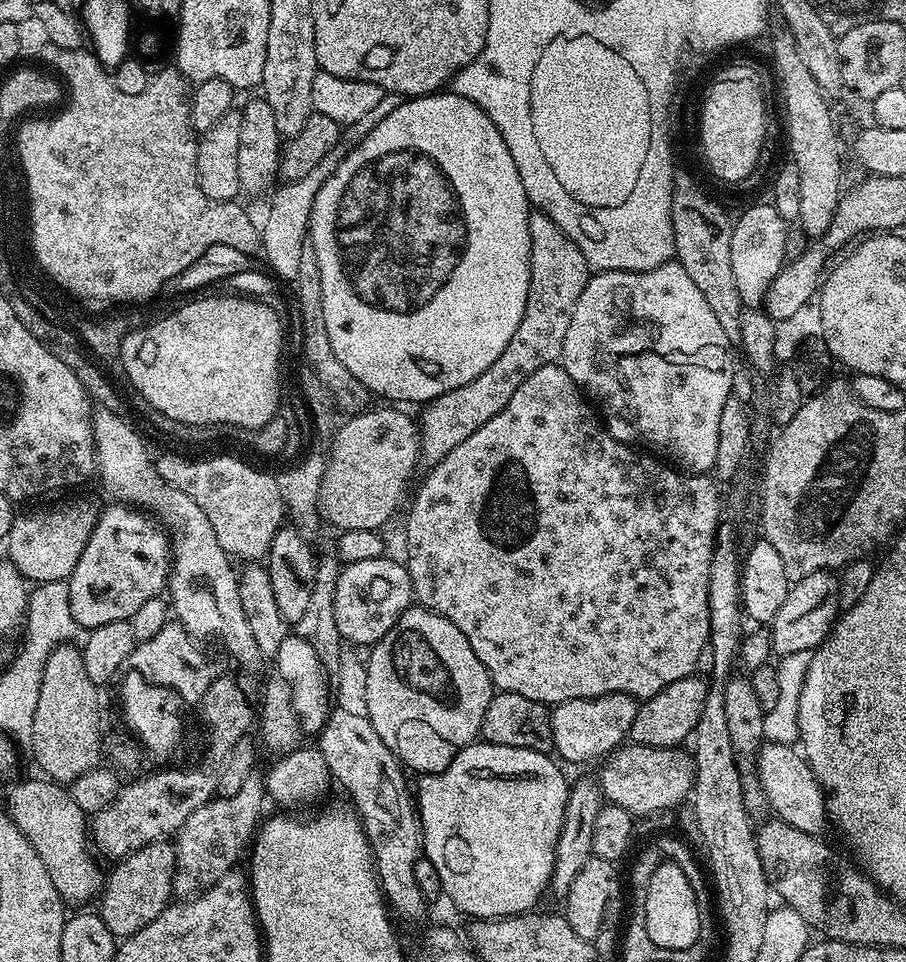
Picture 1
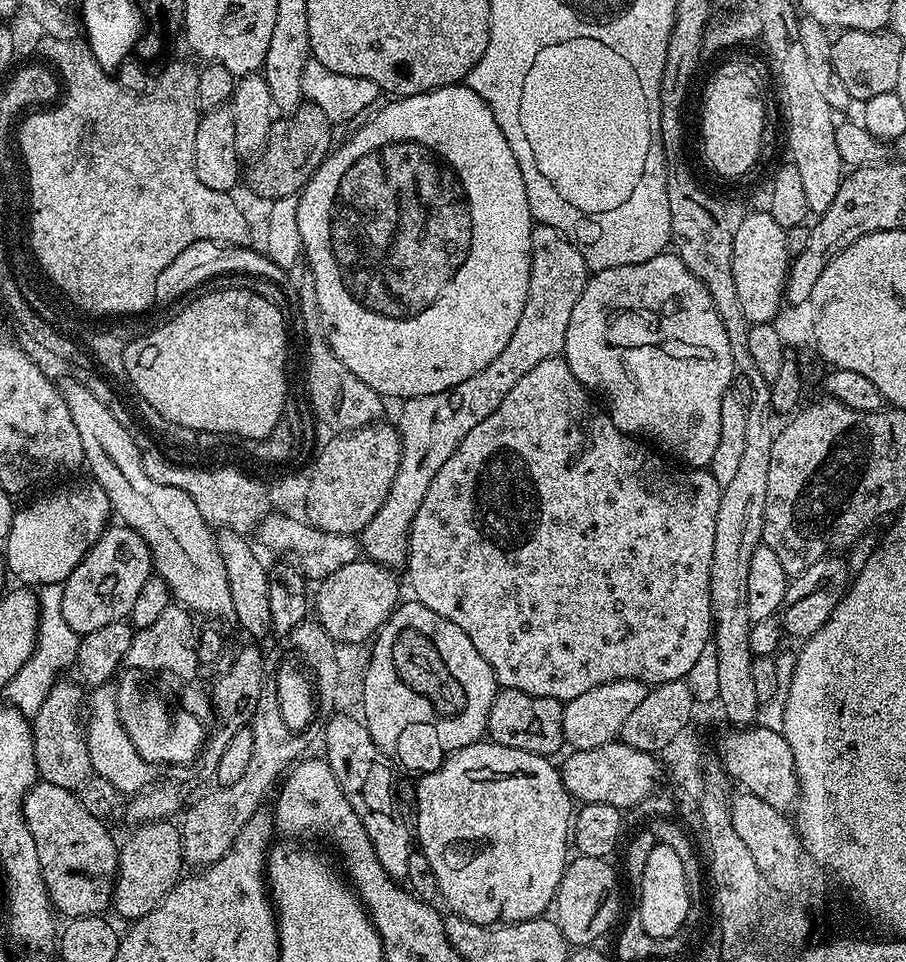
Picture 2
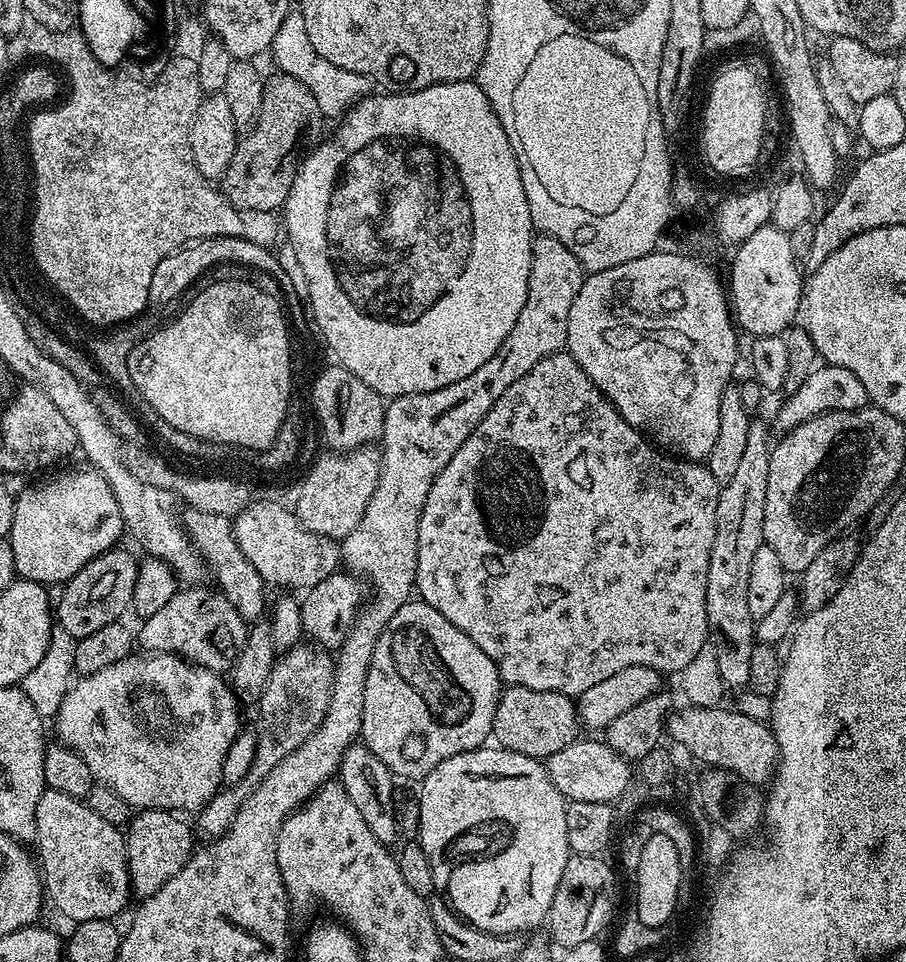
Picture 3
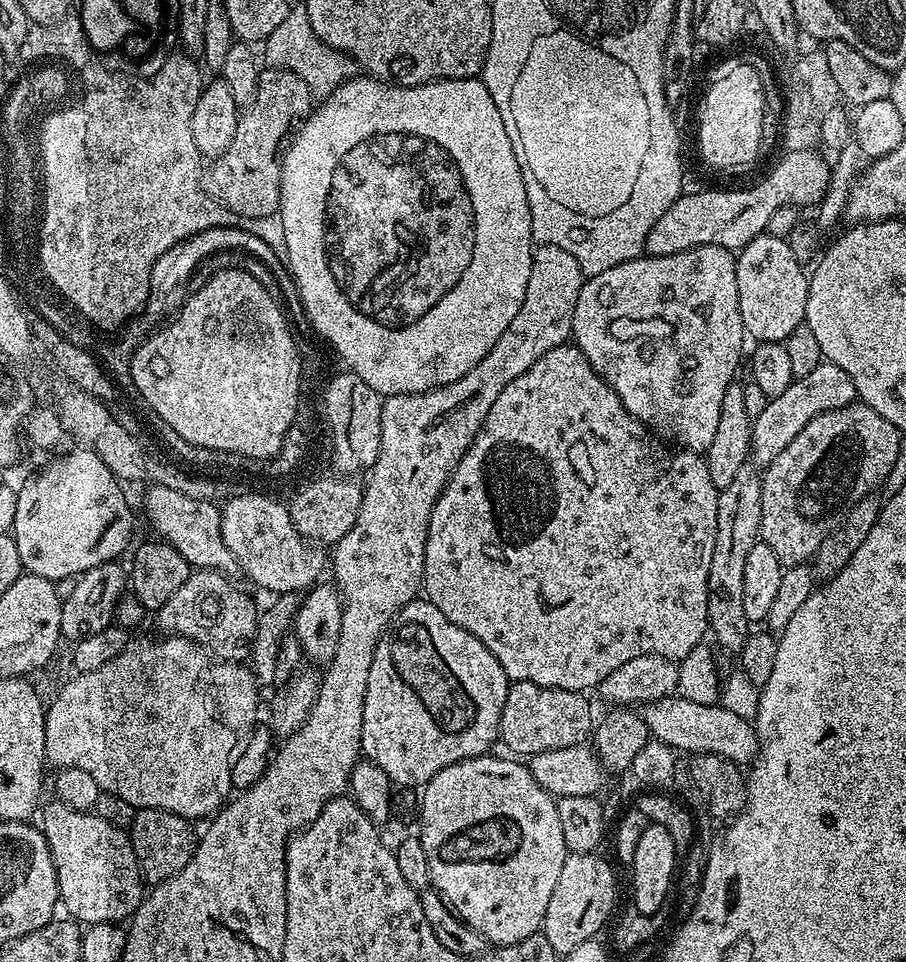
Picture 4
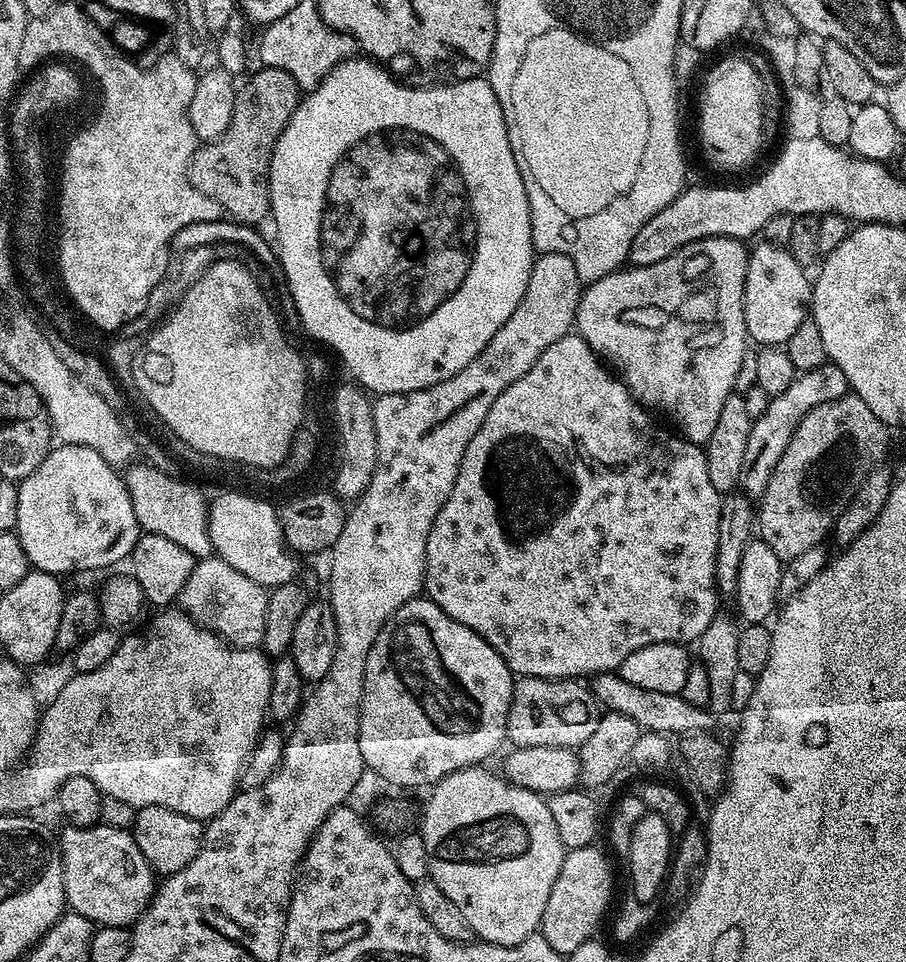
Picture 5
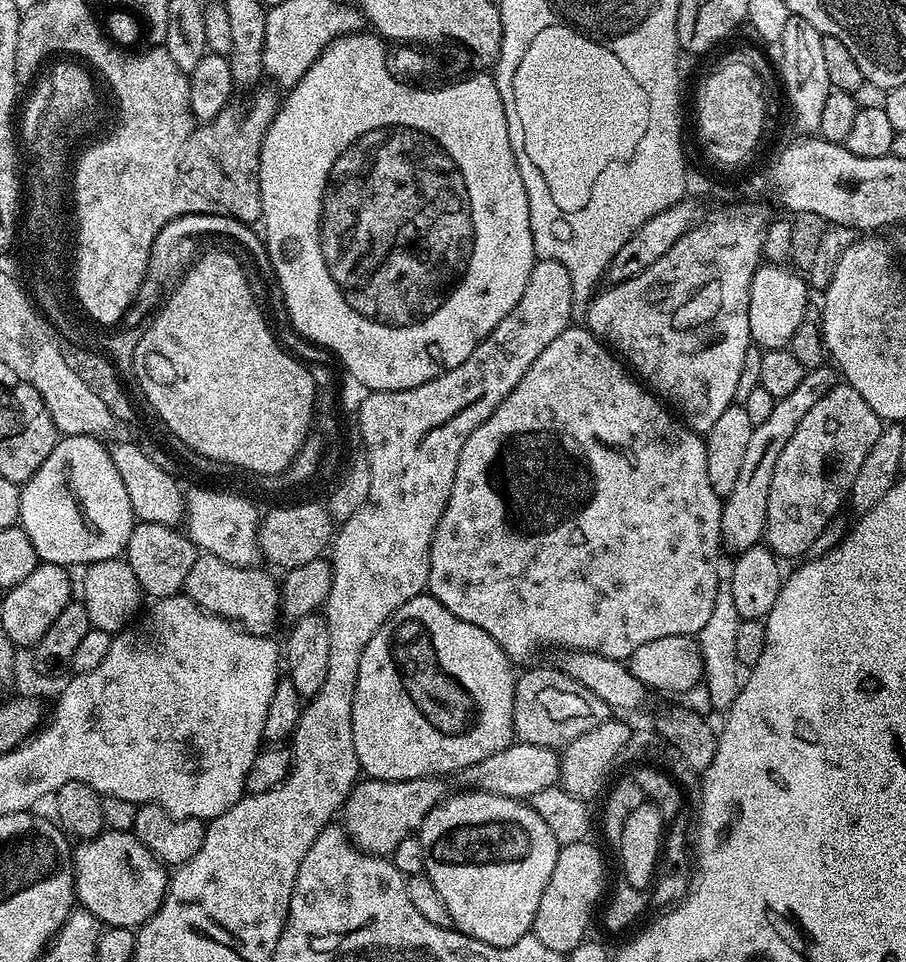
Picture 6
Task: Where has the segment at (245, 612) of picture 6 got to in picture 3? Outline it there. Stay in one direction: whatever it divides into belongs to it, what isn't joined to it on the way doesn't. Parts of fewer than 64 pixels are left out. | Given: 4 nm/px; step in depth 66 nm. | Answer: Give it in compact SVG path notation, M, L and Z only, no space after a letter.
M184 586L174 594L174 598L170 598L170 602L166 602L166 606L162 606L162 610L158 610L158 614L150 614L143 617L144 624L138 628L138 644L140 644L145 653L154 652L175 652L176 655L184 657L189 662L199 661L200 657L206 660L205 663L210 666L220 666L223 664L225 668L231 669L234 661L240 656L240 652L244 648L244 643L248 637L248 629L250 624L242 618L242 614L238 614L238 610L234 610L234 606L226 599L223 592L215 587L204 588L205 586Z

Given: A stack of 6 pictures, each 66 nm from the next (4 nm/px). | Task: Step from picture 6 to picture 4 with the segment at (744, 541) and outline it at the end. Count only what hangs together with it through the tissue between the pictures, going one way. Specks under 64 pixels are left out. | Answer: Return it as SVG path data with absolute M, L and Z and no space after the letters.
M830 363L819 364L810 374L802 374L795 377L790 386L782 394L769 399L766 410L758 414L758 418L752 421L752 455L751 463L756 466L766 466L798 438L798 434L818 414L844 408L847 404L857 403L858 397L854 378L842 370L842 366L834 366Z

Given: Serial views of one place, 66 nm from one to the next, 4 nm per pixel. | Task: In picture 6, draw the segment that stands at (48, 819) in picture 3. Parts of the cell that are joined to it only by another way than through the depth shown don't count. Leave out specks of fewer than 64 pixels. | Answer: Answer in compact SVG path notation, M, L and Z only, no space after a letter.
M106 830L101 836L77 843L72 858L79 907L90 910L101 925L139 929L162 906L170 872L132 832Z

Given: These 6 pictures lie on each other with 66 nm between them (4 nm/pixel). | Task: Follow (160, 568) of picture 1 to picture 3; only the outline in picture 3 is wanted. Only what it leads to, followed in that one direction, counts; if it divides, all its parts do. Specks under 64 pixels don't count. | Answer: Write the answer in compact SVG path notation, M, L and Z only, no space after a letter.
M120 546L114 547L109 550L109 552L104 552L98 558L94 558L88 565L86 565L86 567L84 567L82 570L78 570L78 574L76 576L73 576L71 580L67 581L67 583L63 585L62 591L64 591L64 593L61 594L60 600L58 596L58 603L54 608L54 616L58 621L58 627L72 635L76 641L81 640L82 638L86 638L86 634L94 634L94 630L99 630L102 626L110 626L111 624L117 623L117 621L123 617L120 615L122 615L124 611L126 613L129 611L132 602L132 595L134 594L134 582L136 581L138 560L137 557L132 557L130 553L123 552L122 548L123 547Z

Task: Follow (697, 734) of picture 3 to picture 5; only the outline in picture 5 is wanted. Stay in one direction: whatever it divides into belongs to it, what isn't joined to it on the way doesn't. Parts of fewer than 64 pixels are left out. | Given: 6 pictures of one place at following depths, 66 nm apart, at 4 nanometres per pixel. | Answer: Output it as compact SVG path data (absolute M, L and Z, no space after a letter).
M619 671L601 672L591 677L590 691L607 711L621 712L626 714L626 718L634 718L634 722L638 722L640 729L645 732L661 732L679 738L689 732L707 732L714 721L707 707L690 705L680 694L658 694L658 690L642 690L640 686L626 682Z

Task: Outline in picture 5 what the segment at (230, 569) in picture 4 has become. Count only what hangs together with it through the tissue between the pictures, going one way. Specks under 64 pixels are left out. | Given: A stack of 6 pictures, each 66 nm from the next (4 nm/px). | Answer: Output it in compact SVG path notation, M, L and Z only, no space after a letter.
M136 462L123 473L124 485L128 488L130 502L134 506L134 518L141 529L150 534L162 534L170 542L182 546L197 558L213 555L208 533L208 501L205 493L187 479L177 478L155 468L147 462Z

